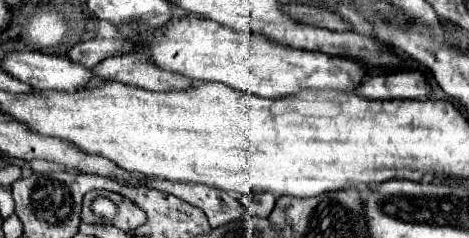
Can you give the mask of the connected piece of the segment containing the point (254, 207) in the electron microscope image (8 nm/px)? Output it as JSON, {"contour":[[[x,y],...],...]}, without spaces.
{"contour":[[[247,194],[239,196],[239,202],[251,216],[263,216],[263,218],[267,218],[275,206],[273,194]]]}

